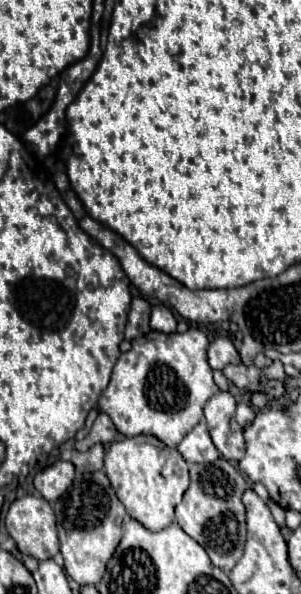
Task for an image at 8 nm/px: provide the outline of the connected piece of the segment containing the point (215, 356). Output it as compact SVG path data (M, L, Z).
M214 338L208 346L208 362L212 370L222 370L228 364L240 364L240 354L228 338Z

